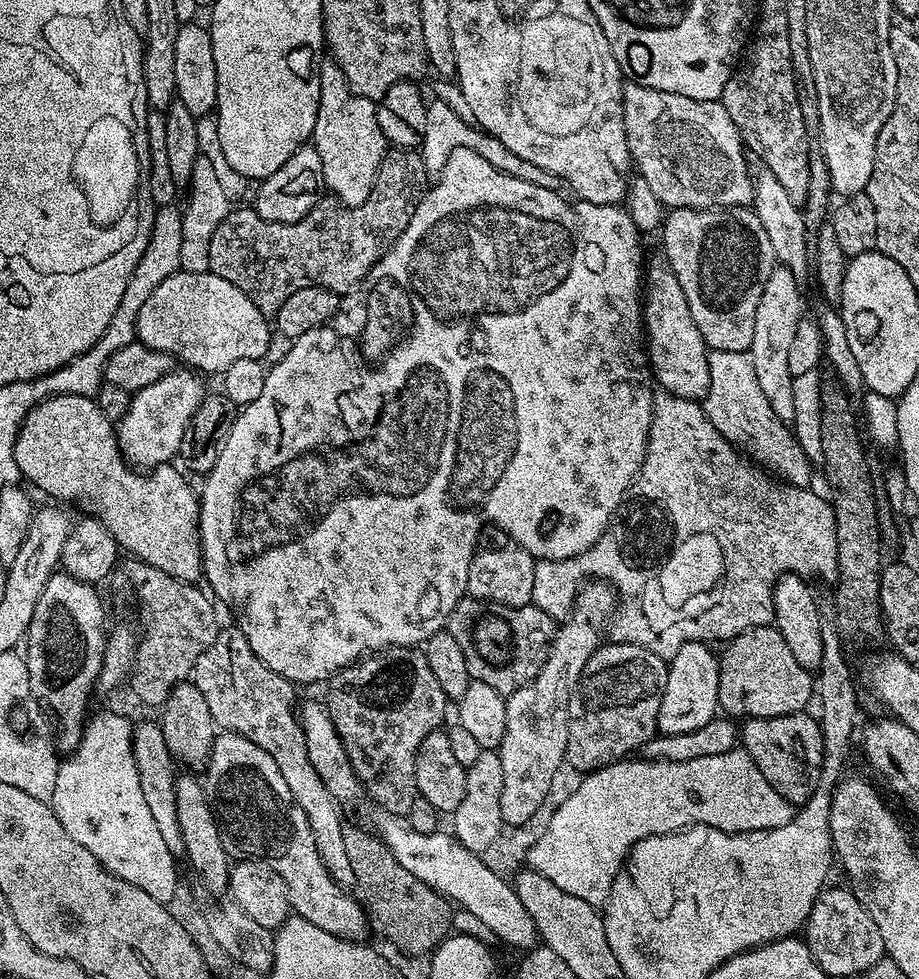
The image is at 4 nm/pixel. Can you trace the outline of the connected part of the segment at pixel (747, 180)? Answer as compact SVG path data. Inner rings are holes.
M631 82L625 83L624 125L626 142L634 161L635 171L646 180L664 206L673 208L734 209L752 204L752 173L740 132L730 122L726 106L719 100L695 100L666 90L650 90Z

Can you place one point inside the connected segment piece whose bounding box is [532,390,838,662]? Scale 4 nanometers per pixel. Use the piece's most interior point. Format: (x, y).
(699, 510)

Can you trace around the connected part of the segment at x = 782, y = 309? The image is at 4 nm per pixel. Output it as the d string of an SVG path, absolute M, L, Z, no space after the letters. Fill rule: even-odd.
M777 266L762 286L762 302L754 314L754 342L750 353L758 383L769 398L788 398L792 386L790 374L790 346L794 343L800 322L805 315L804 296L800 293L801 281L786 267Z

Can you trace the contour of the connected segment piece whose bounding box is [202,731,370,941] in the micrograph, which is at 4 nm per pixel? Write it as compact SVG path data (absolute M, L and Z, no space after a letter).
M221 731L213 742L212 753L203 769L202 783L208 794L208 805L220 823L225 845L233 853L241 852L241 857L271 864L286 882L288 903L295 915L306 918L306 922L314 922L314 926L340 936L343 940L359 941L363 937L360 935L367 930L368 924L370 928L370 917L363 903L355 895L352 897L348 893L351 891L345 890L324 865L324 859L316 849L314 834L308 821L309 813L294 798L290 786L286 786L286 778L282 778L278 762L274 762L274 758L266 754L266 750L254 746L254 742L250 742L250 738L242 738L242 734Z

